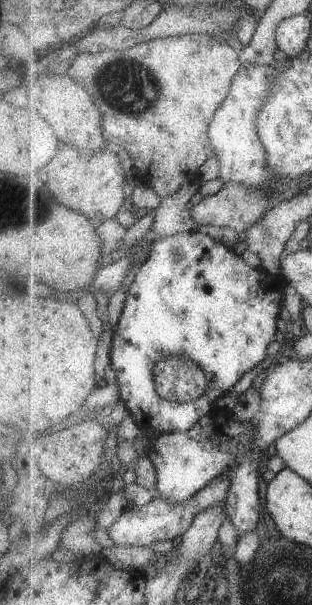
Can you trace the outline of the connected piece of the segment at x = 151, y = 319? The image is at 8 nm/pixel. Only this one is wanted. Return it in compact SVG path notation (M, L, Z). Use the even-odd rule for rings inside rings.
M176 233L153 243L149 256L129 287L123 311L117 317L110 350L110 363L116 373L121 399L138 427L154 431L159 436L190 431L202 417L215 410L216 399L226 395L250 369L261 361L267 361L266 349L276 339L276 331L279 331L278 315L283 308L285 285L285 280L279 274L250 267L236 251L228 249L222 242L214 241L205 233ZM168 353L190 357L202 367L209 386L200 399L174 402L158 395L154 365Z

